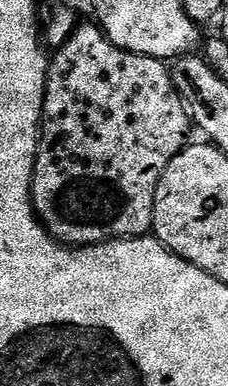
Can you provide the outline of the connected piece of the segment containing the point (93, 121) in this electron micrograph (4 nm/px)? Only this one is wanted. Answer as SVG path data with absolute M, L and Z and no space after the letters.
M96 22L84 23L73 28L71 37L67 37L65 44L56 48L49 59L49 71L45 74L45 100L41 110L41 133L37 140L37 160L33 166L33 209L41 220L42 227L58 243L66 245L111 243L114 239L148 236L153 230L153 206L161 175L172 159L186 147L188 139L185 138L191 132L189 114L183 101L177 96L177 90L169 76L169 67L162 60L117 48Z

